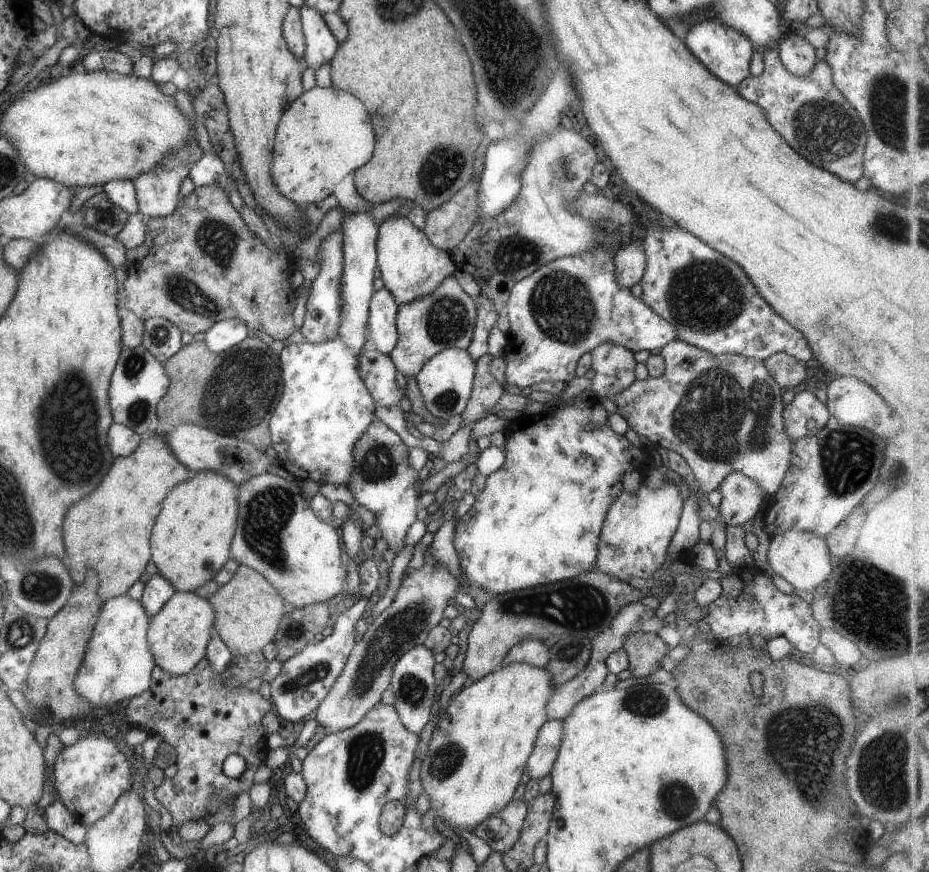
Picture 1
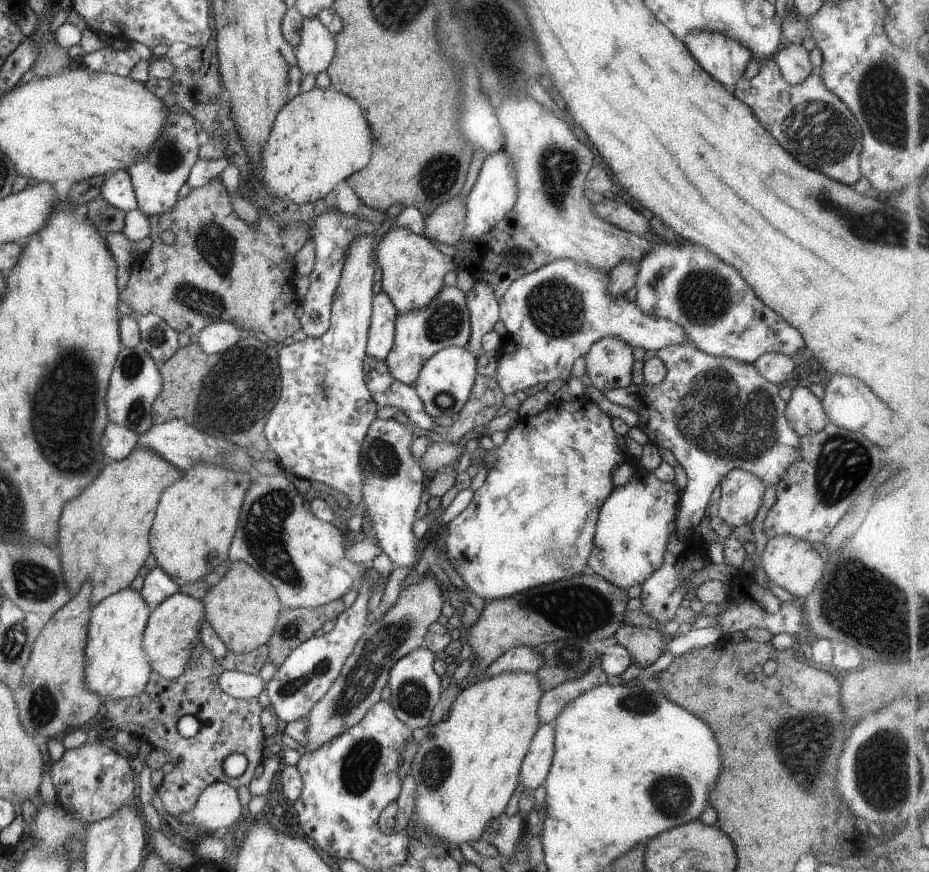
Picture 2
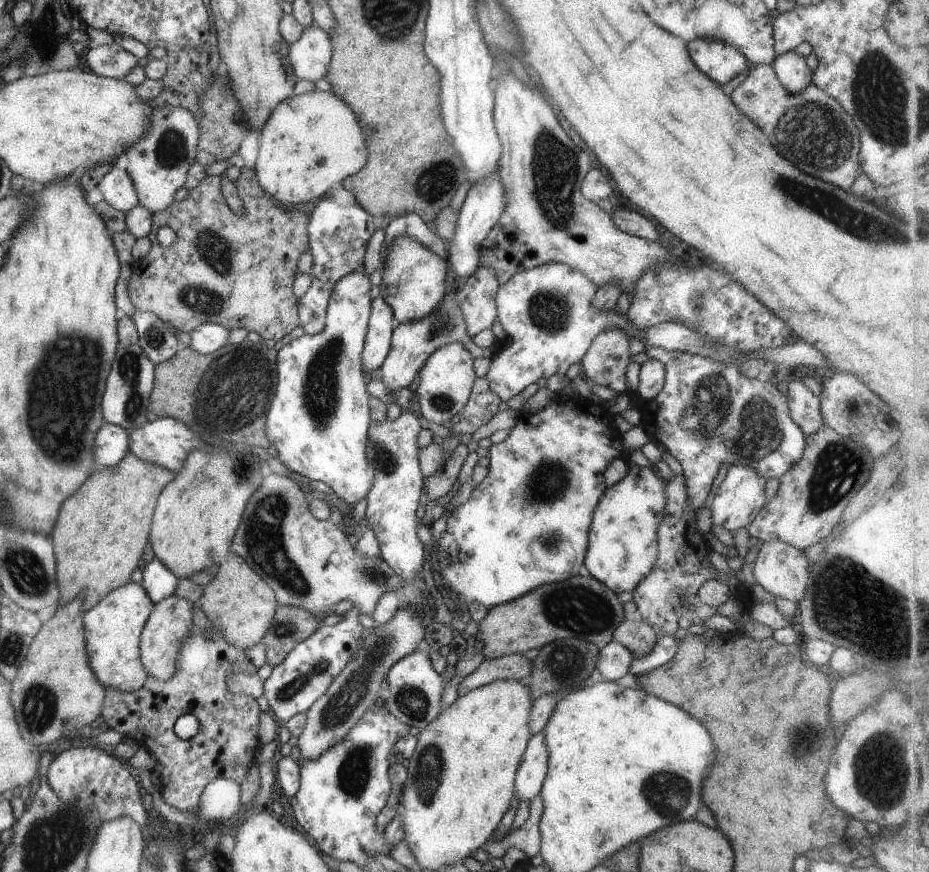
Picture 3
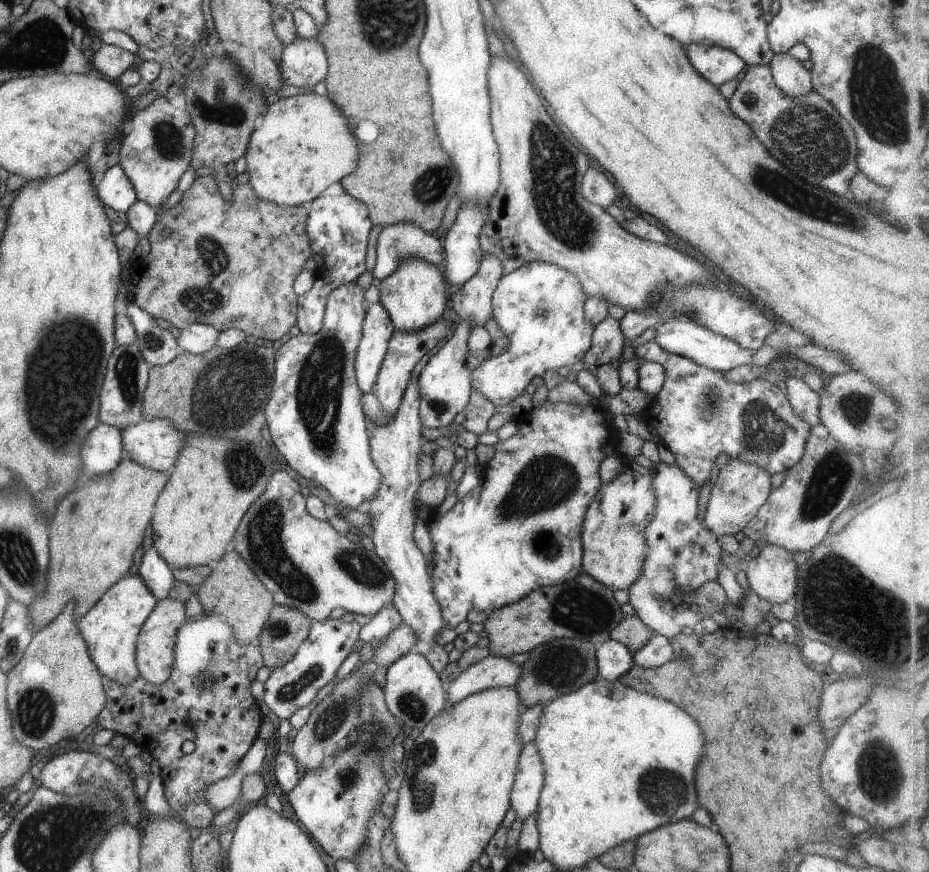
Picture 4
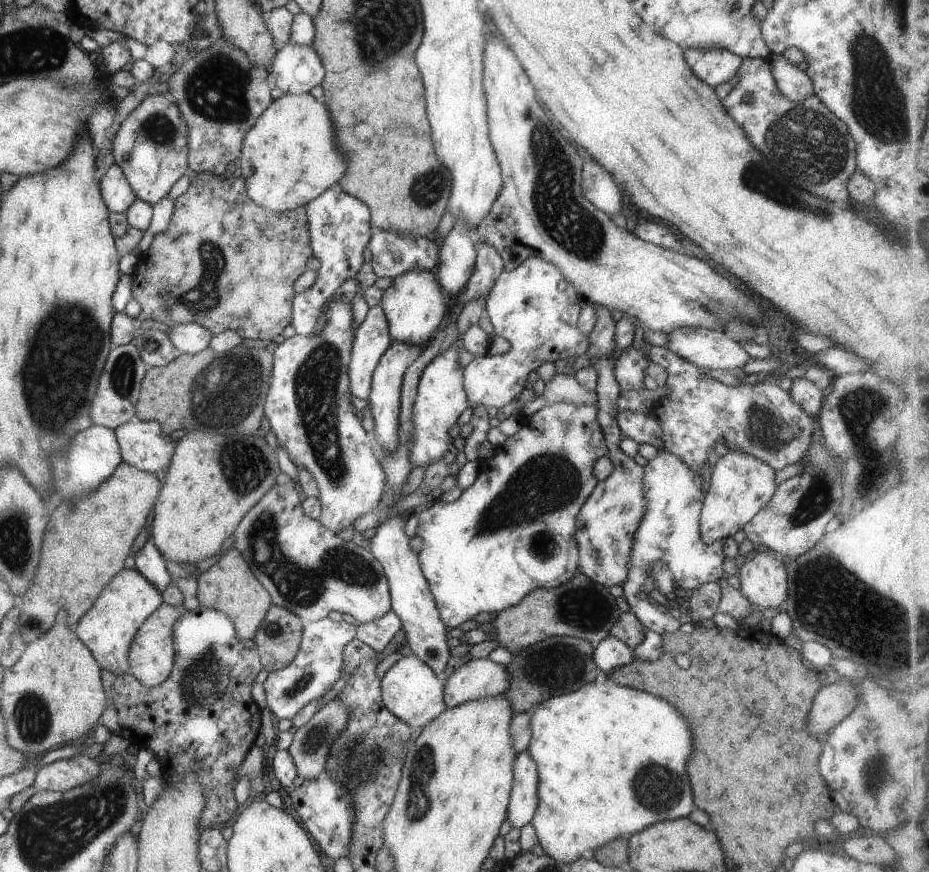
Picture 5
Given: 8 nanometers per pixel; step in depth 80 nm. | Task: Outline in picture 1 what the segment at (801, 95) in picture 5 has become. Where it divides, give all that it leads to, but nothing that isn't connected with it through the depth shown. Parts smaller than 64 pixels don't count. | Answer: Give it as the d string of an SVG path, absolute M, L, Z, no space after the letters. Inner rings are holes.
M801 29L786 31L776 46L779 62L791 76L801 78L816 64L815 48L803 39Z

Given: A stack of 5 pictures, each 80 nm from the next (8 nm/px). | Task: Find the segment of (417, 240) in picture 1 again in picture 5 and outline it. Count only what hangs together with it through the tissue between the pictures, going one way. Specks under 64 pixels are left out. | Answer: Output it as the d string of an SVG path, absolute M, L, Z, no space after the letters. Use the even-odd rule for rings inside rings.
M409 269L393 278L391 285L382 290L380 304L387 319L392 340L409 343L419 348L430 340L437 324L445 314L445 304L439 287L434 270Z

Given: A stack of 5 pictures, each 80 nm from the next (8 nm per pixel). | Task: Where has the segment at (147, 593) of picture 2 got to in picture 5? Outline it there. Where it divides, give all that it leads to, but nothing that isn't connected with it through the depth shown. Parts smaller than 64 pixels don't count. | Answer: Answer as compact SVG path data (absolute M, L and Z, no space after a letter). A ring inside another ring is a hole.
M150 539L146 540L143 547L135 553L135 569L139 571L145 580L148 580L161 594L162 590L172 581L165 568L165 560L162 554Z

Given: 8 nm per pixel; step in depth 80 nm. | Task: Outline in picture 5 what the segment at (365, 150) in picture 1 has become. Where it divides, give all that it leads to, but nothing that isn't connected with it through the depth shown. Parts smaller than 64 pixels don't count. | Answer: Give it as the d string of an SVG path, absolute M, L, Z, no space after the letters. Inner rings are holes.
M285 93L271 101L244 134L236 164L241 169L240 176L244 180L248 197L257 206L278 213L303 207L325 189L329 189L343 176L348 162L336 146L327 107L309 93Z

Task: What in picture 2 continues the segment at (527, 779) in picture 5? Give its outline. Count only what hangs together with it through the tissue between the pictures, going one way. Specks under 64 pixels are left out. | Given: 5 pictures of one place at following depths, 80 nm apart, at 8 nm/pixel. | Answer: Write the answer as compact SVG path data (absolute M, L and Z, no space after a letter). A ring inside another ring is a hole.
M553 722L538 726L523 756L518 779L526 790L535 790L545 781L553 756Z

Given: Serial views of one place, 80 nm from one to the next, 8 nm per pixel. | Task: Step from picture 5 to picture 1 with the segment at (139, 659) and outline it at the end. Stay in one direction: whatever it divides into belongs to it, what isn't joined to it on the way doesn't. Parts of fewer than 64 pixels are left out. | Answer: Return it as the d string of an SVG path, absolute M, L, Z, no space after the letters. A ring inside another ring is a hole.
M174 591L154 614L147 627L146 641L154 663L170 675L187 674L203 657L213 630L214 612L208 600L191 591Z

